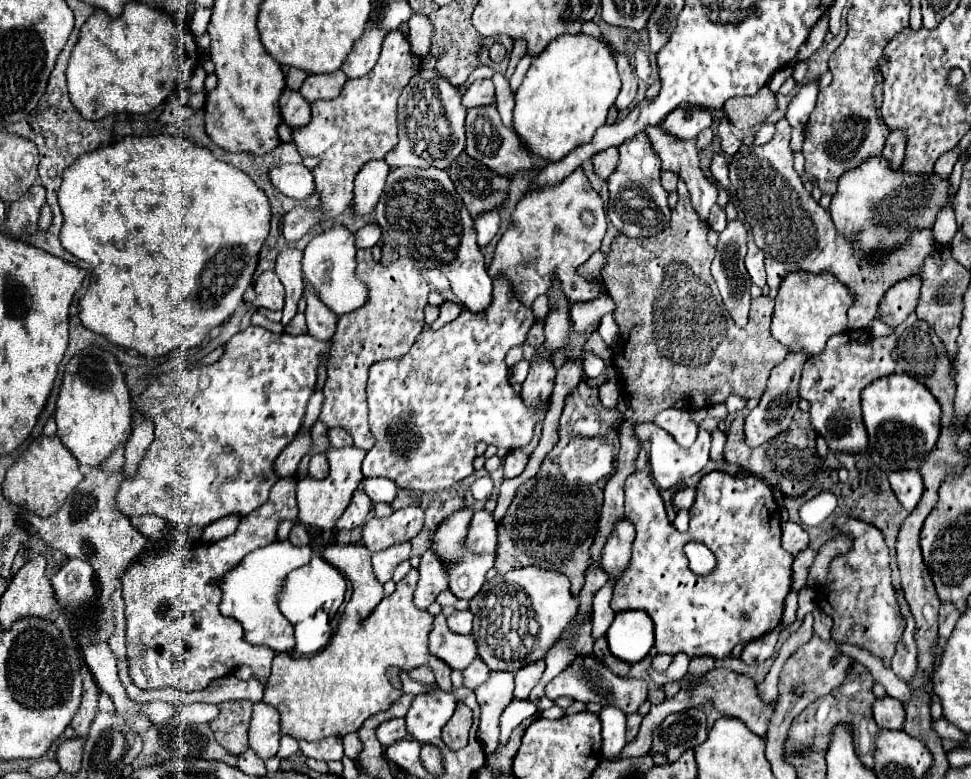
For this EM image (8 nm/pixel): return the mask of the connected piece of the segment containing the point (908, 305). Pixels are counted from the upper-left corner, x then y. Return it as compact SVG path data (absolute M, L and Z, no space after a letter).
M908 276L896 282L880 300L878 318L884 320L888 326L902 324L912 312L916 312L920 288L920 276Z

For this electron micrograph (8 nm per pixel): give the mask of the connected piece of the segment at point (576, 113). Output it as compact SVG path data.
M582 32L578 36L560 36L558 40L554 40L554 44L550 44L550 48L546 48L546 52L542 52L542 56L532 60L524 82L514 94L514 130L532 154L550 162L562 160L570 150L588 144L594 132L602 124L606 124L608 110L614 106L618 92L620 76L614 64L612 50L606 42L594 40L592 36L586 36Z

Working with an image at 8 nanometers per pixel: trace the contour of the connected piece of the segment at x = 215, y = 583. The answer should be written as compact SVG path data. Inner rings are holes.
M280 478L272 490L270 498L262 508L250 512L240 520L240 526L234 534L226 536L224 540L204 544L200 540L188 542L178 540L174 542L166 554L150 556L142 554L140 562L128 568L122 578L124 584L124 604L126 604L126 650L130 660L130 678L140 690L160 690L160 688L178 688L178 690L202 690L214 678L222 678L234 672L238 666L249 666L253 677L266 680L270 676L270 666L276 652L270 652L267 646L251 645L242 640L242 624L238 624L230 616L222 616L218 612L218 604L222 602L222 580L224 576L242 562L242 558L258 548L264 548L276 540L276 530L282 520L296 522L298 508L296 508L296 480L294 478Z

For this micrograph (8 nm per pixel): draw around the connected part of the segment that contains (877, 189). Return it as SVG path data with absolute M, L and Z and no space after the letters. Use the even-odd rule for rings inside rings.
M870 156L870 160L864 160L858 168L844 172L838 180L838 192L832 198L830 214L836 224L836 230L840 236L846 236L846 240L854 242L854 248L858 252L866 252L868 256L882 258L882 252L886 248L898 248L900 244L910 238L910 228L926 228L932 230L936 216L942 208L952 206L952 194L950 194L950 180L940 178L936 172L930 174L918 174L906 172L902 168L890 168L890 162L884 156Z

